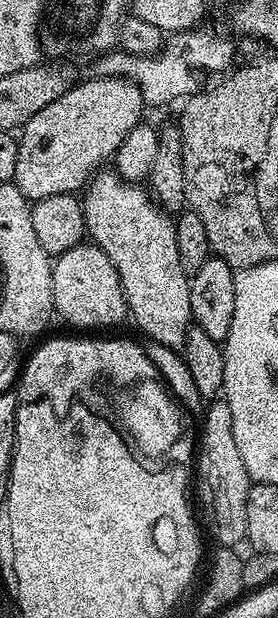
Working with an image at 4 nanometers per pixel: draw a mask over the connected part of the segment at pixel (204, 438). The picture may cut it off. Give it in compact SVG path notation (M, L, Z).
M216 400L211 403L205 409L202 415L202 421L204 421L204 427L199 427L198 430L198 449L195 451L194 454L194 490L200 493L200 498L202 501L208 505L208 526L212 529L212 534L214 537L220 541L219 545L224 548L236 548L239 547L239 542L242 543L247 539L248 536L248 529L246 528L246 500L248 499L249 493L254 485L251 478L248 477L248 473L246 472L246 464L242 464L242 455L238 452L238 444L234 440L234 420L230 414L230 408L228 407L227 402L223 400Z

